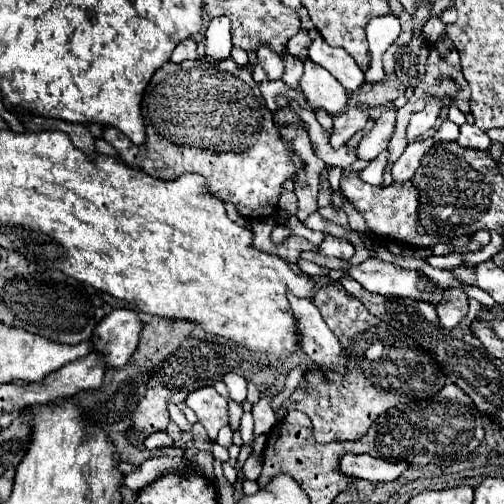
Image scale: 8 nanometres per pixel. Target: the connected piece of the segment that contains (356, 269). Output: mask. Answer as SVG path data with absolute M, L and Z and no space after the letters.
M303 252L305 260L311 260L319 266L325 266L329 270L345 270L351 274L359 284L363 284L367 290L373 290L377 294L385 296L403 296L403 298L421 298L431 304L441 302L443 290L437 286L437 294L417 294L417 270L405 270L395 264L383 262L379 258L369 258L361 264L351 266L345 260L327 258L317 252Z

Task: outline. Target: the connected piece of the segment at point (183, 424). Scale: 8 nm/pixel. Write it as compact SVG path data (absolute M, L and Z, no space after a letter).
M169 404L169 406L167 406L167 412L169 412L169 418L171 418L171 420L181 428L181 430L187 432L187 430L191 428L191 424L187 422L187 418L183 416L183 412L181 412L175 404Z

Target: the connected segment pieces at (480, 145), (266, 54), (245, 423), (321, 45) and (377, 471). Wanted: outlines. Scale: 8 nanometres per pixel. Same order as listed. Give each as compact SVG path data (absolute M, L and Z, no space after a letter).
M463 124L461 134L457 138L457 144L463 148L487 150L491 146L491 138L483 130L479 130L475 124Z
M261 46L257 50L257 58L259 58L259 64L263 66L263 70L267 72L269 80L281 80L283 72L285 72L285 64L277 52L273 52L269 46Z
M245 412L241 418L239 432L241 434L244 444L252 446L254 444L253 438L254 420L251 412Z
M321 36L313 40L313 44L309 48L309 58L315 64L327 68L349 92L353 92L365 84L363 72L353 62L353 58L349 58L349 54L345 54L345 50L329 46Z
M343 454L339 458L339 472L349 478L363 478L371 482L391 482L401 476L407 464L387 462L369 454Z

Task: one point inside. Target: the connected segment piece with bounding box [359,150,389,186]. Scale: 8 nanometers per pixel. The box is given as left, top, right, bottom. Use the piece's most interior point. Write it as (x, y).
(372, 174)

